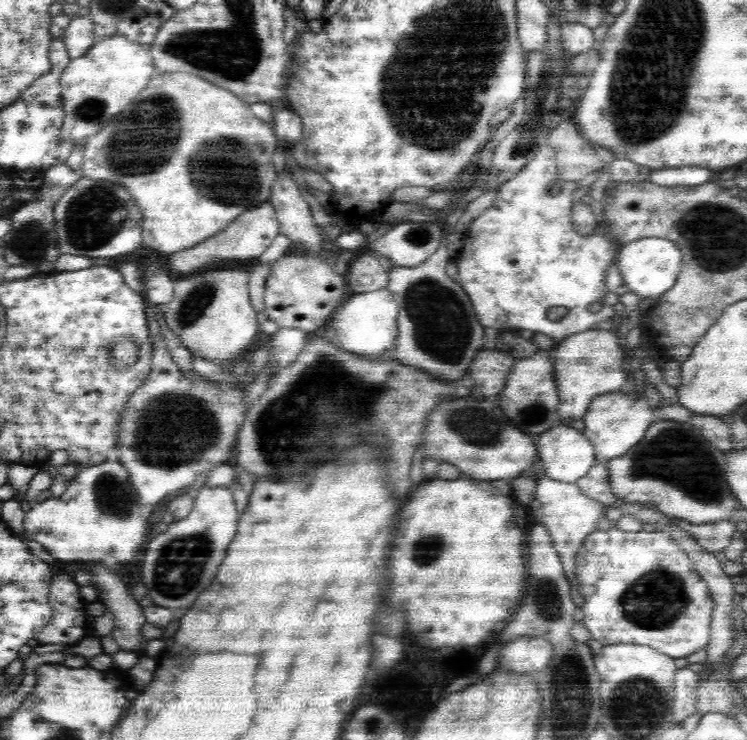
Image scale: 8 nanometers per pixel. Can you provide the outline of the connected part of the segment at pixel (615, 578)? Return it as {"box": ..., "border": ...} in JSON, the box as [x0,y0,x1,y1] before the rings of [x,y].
{"box":[576,527,715,658],"border":[[[616,527],[596,529],[584,540],[579,552],[576,581],[585,596],[581,622],[590,631],[592,639],[603,645],[648,645],[672,658],[690,656],[710,642],[715,603],[711,600],[709,586],[696,572],[686,551],[666,532],[622,532]]]}

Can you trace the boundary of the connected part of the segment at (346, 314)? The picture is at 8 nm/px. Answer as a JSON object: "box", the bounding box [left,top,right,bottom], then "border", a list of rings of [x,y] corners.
{"box":[328,287,399,355],"border":[[[384,287],[383,289],[365,293],[351,294],[347,300],[333,313],[328,322],[335,330],[335,335],[340,340],[340,349],[346,352],[360,354],[383,355],[395,346],[397,337],[397,316],[399,306],[395,295]]]}

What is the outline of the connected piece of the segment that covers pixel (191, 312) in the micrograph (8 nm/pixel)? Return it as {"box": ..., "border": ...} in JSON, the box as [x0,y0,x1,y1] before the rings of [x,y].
{"box":[155,266,259,367],"border":[[[238,266],[202,272],[194,278],[174,278],[174,298],[169,303],[156,304],[155,308],[161,310],[168,330],[178,336],[191,355],[224,367],[243,356],[250,347],[259,327],[257,312],[249,297],[249,270],[248,266]]]}

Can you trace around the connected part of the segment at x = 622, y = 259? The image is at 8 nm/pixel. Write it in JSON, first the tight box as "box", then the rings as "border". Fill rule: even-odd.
{"box":[616,237,685,300],"border":[[[644,237],[621,246],[616,256],[623,282],[630,292],[640,295],[640,300],[656,299],[675,285],[685,259],[674,241],[668,238]]]}

